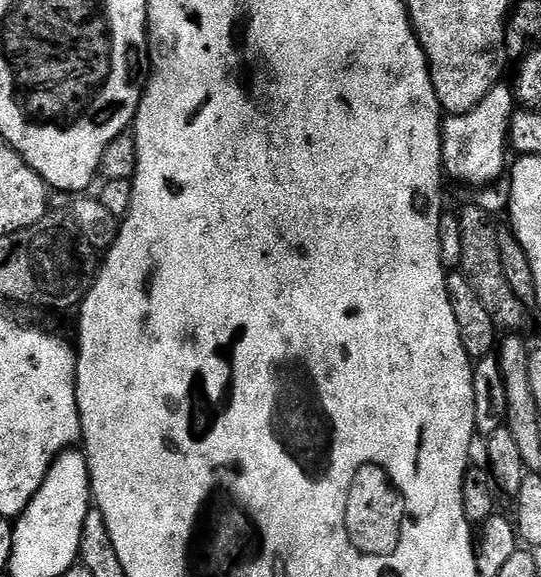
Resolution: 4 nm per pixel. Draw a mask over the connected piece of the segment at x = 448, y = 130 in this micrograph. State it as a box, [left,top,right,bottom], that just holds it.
[443,85,517,188]

